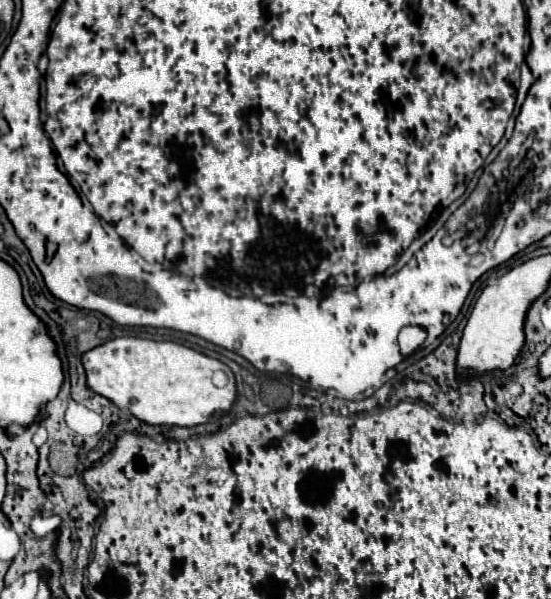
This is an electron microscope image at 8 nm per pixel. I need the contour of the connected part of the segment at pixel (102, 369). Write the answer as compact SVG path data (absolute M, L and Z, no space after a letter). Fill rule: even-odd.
M133 335L115 337L83 353L81 363L91 391L147 425L195 427L209 423L213 417L223 417L237 397L235 377L225 363L173 341L157 343ZM215 371L227 375L225 387L215 387L211 383Z

